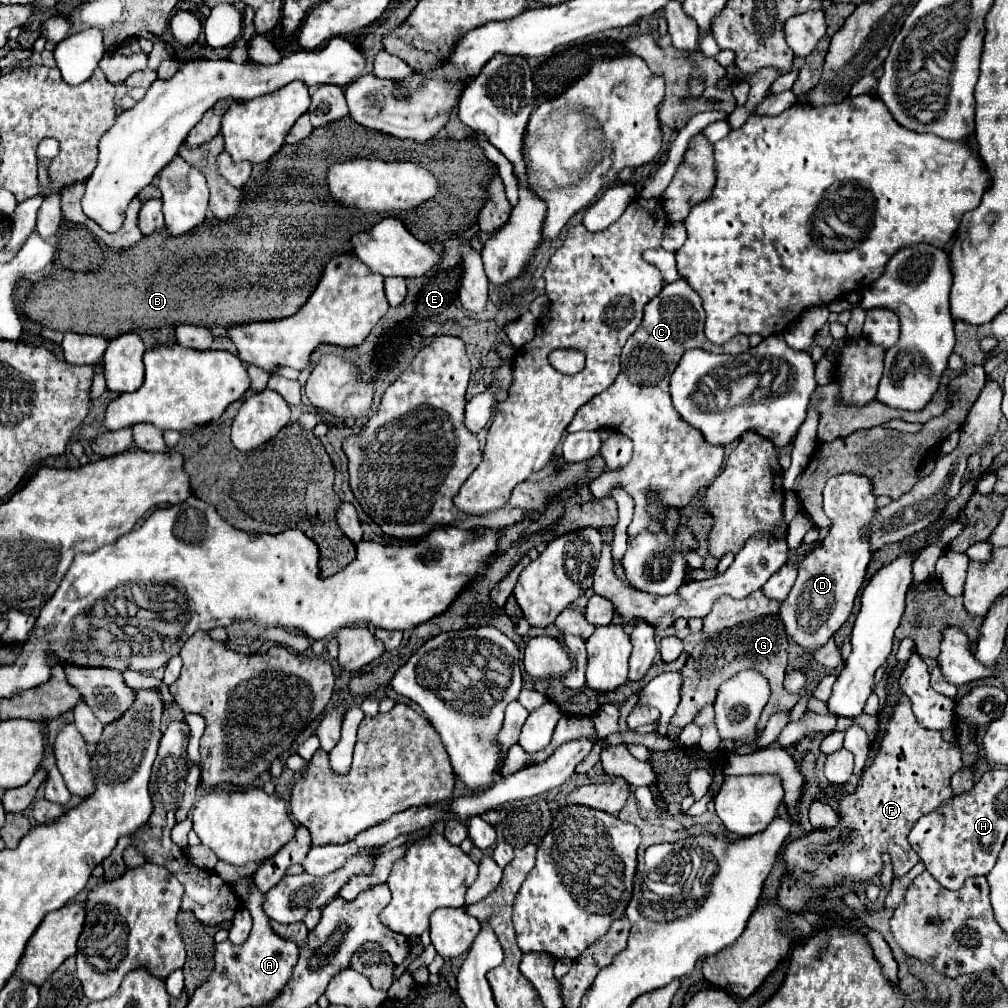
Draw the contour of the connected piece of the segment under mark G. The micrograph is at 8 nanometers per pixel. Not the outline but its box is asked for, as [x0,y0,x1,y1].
[669,615,801,729]

